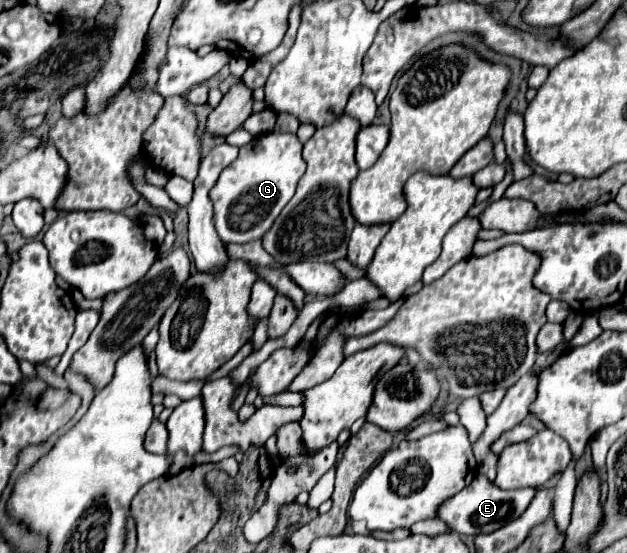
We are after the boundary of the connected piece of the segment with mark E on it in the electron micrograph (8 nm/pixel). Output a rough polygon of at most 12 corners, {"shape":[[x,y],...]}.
{"shape":[[476,475],[436,517],[480,535],[520,517],[536,489],[504,491]]}

